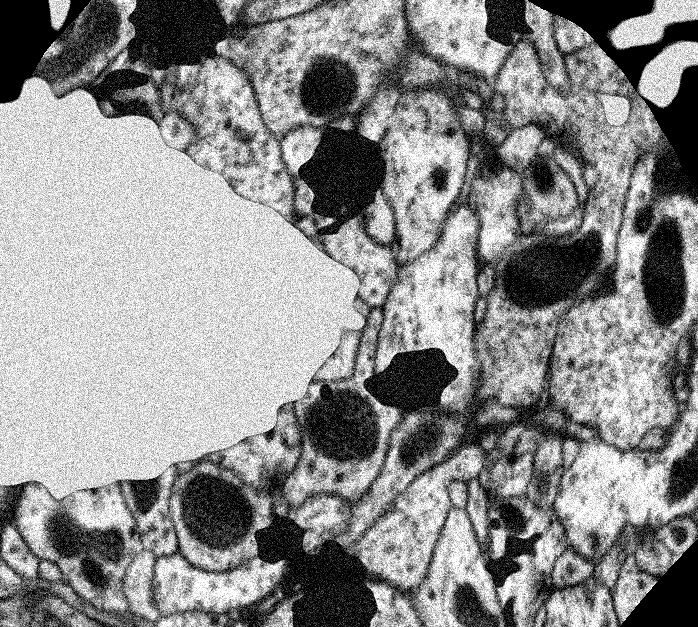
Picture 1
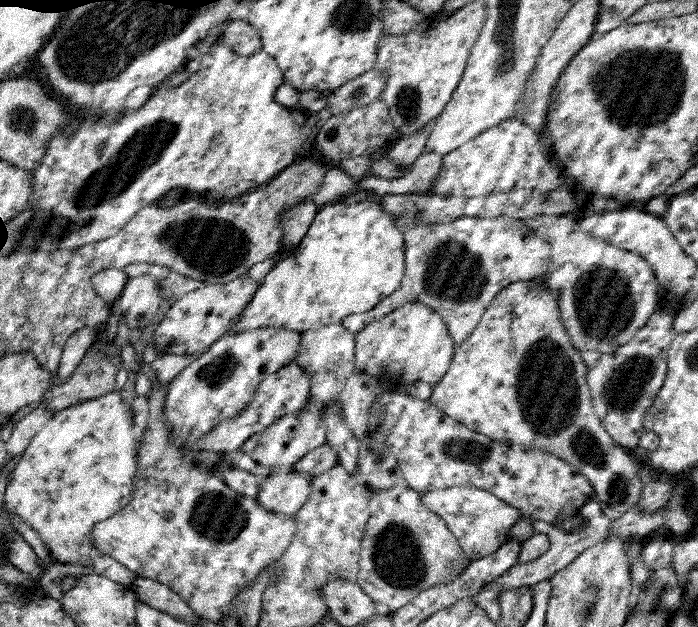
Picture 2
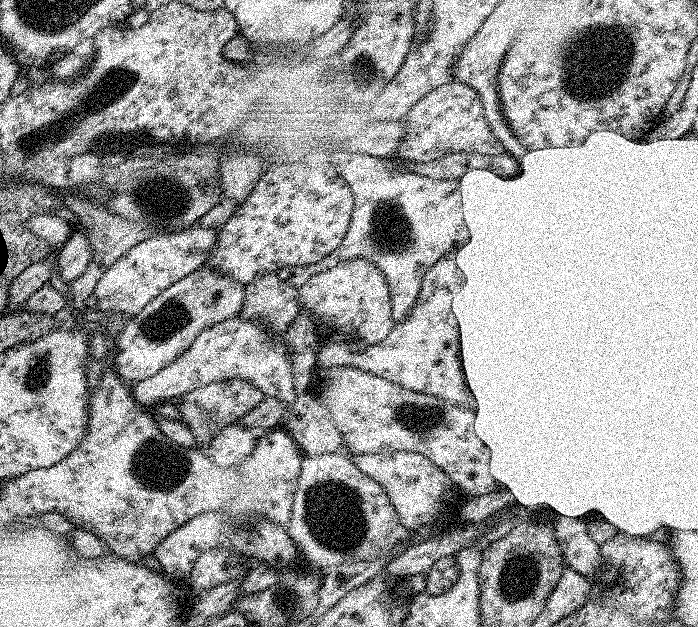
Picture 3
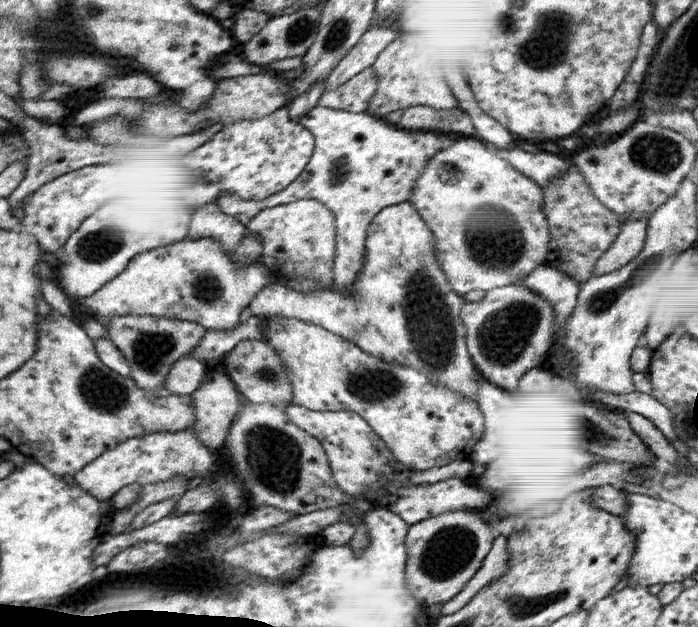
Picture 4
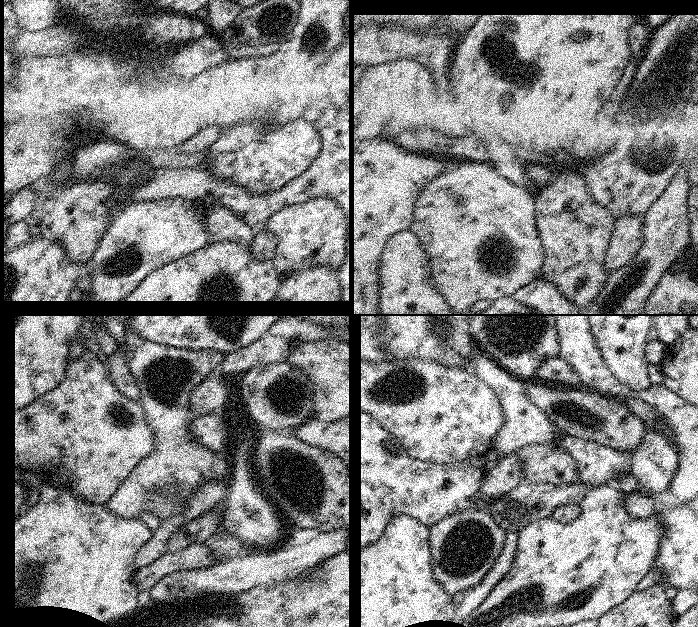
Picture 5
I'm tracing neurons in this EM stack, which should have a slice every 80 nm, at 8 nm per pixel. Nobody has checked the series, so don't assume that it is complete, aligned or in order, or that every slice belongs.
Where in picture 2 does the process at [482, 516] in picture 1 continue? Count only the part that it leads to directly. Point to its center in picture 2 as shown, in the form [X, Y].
[405, 154]

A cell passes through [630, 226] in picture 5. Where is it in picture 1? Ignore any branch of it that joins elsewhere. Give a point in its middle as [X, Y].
[136, 587]

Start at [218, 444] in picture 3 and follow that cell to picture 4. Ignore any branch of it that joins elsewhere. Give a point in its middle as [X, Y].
[191, 374]

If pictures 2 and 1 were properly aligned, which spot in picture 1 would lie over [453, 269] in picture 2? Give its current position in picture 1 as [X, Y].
[351, 427]

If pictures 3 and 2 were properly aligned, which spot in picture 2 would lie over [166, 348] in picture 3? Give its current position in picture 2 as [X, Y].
[228, 396]

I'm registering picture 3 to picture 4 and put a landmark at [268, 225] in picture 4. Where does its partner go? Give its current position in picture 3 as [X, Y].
[324, 287]

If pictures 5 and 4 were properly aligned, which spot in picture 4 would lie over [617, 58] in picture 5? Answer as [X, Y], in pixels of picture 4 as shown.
[626, 51]

